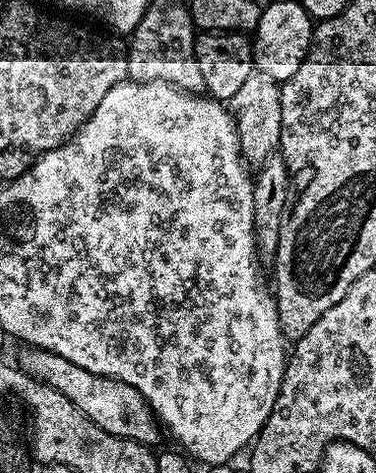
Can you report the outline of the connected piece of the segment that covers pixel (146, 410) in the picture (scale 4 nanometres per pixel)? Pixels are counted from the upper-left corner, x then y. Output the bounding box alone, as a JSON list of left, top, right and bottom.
[18,347,162,447]

